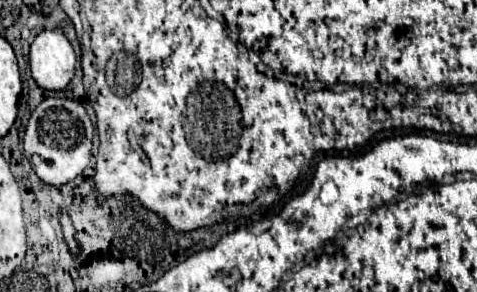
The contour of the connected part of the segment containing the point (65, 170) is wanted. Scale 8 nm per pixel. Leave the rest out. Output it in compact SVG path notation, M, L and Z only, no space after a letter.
M45 98L31 114L23 148L25 156L29 158L35 174L53 186L67 184L75 180L91 160L91 146L93 146L93 122L77 100L69 98Z

